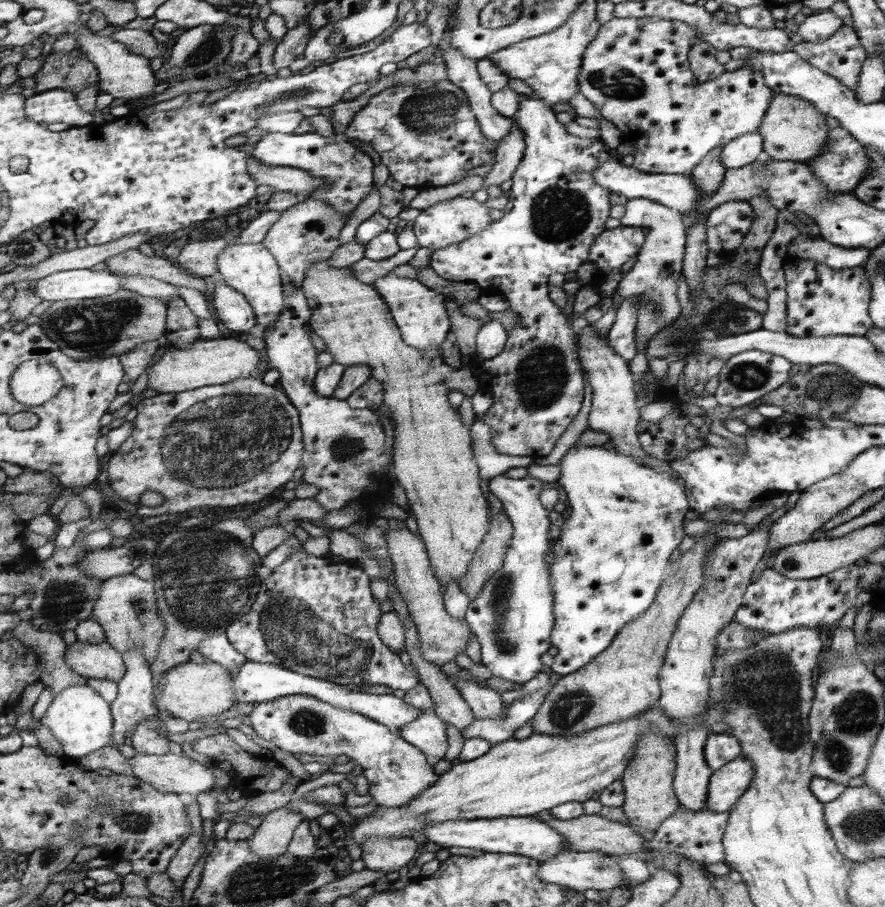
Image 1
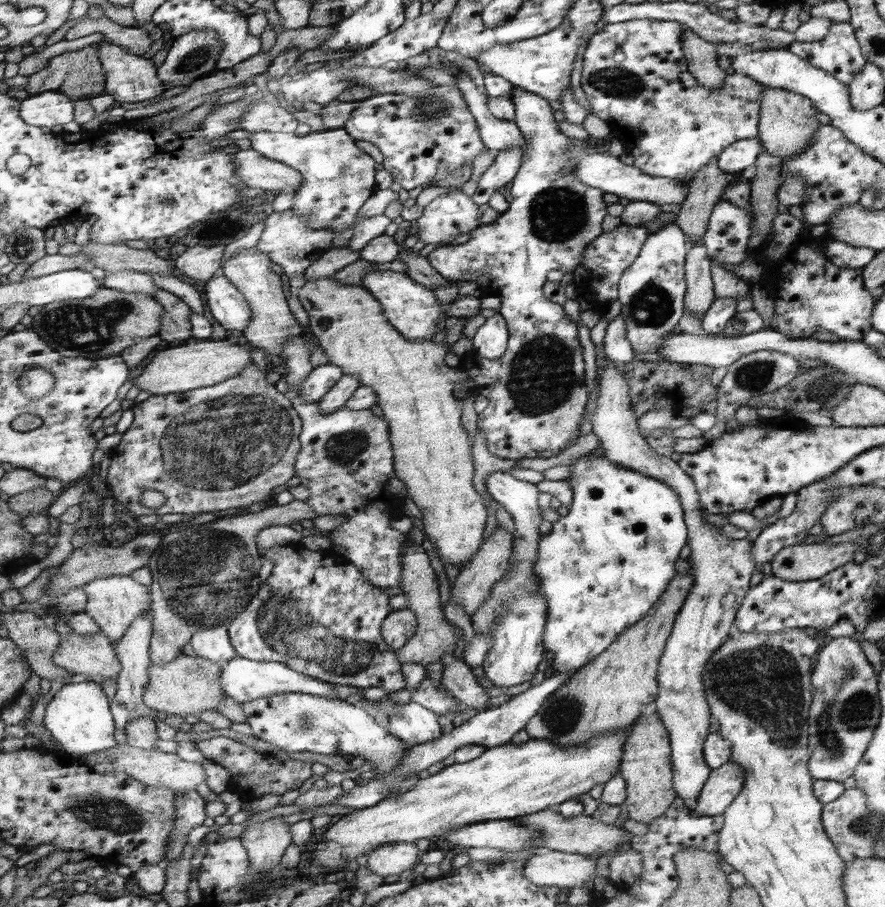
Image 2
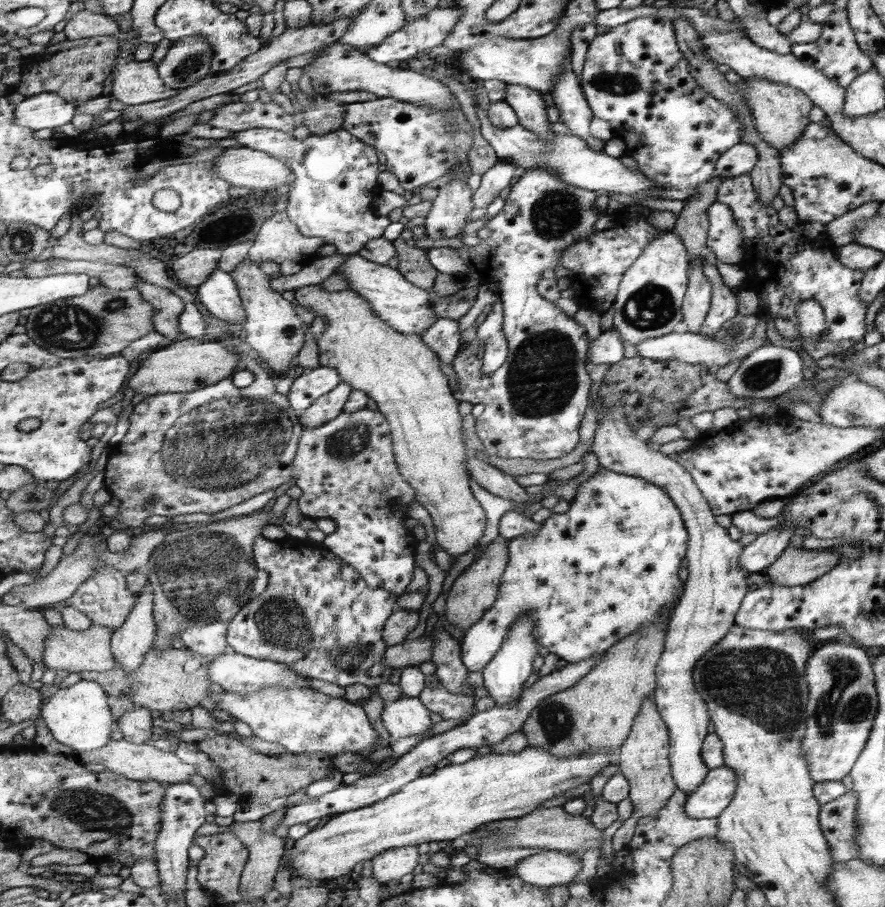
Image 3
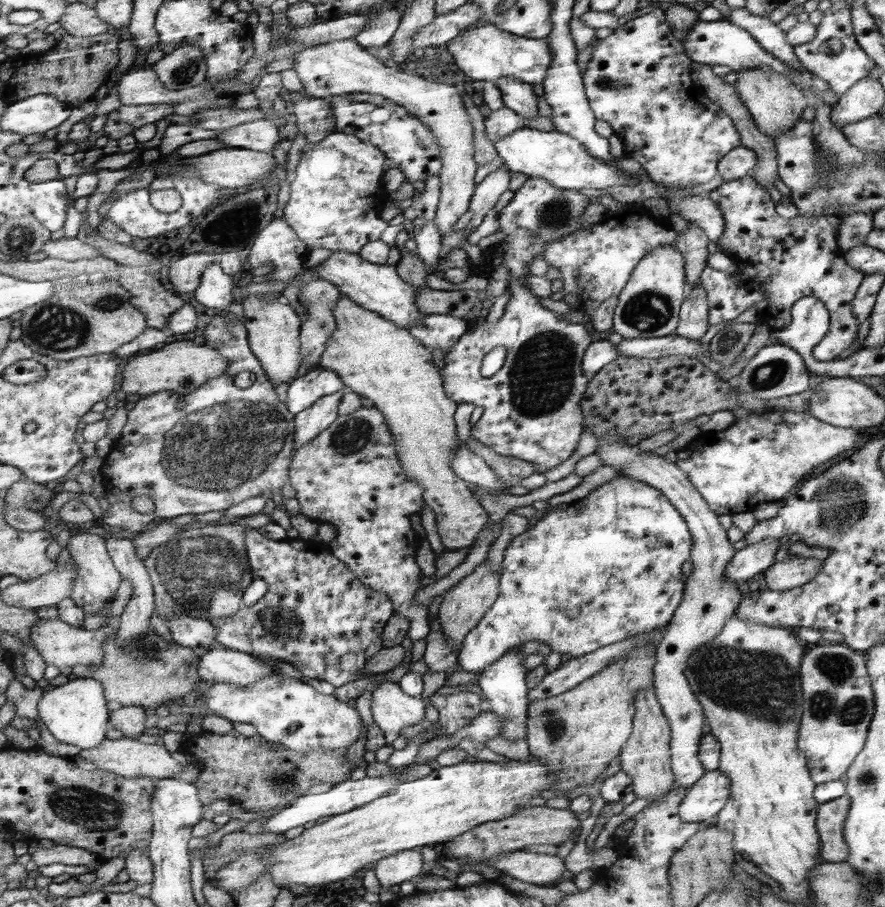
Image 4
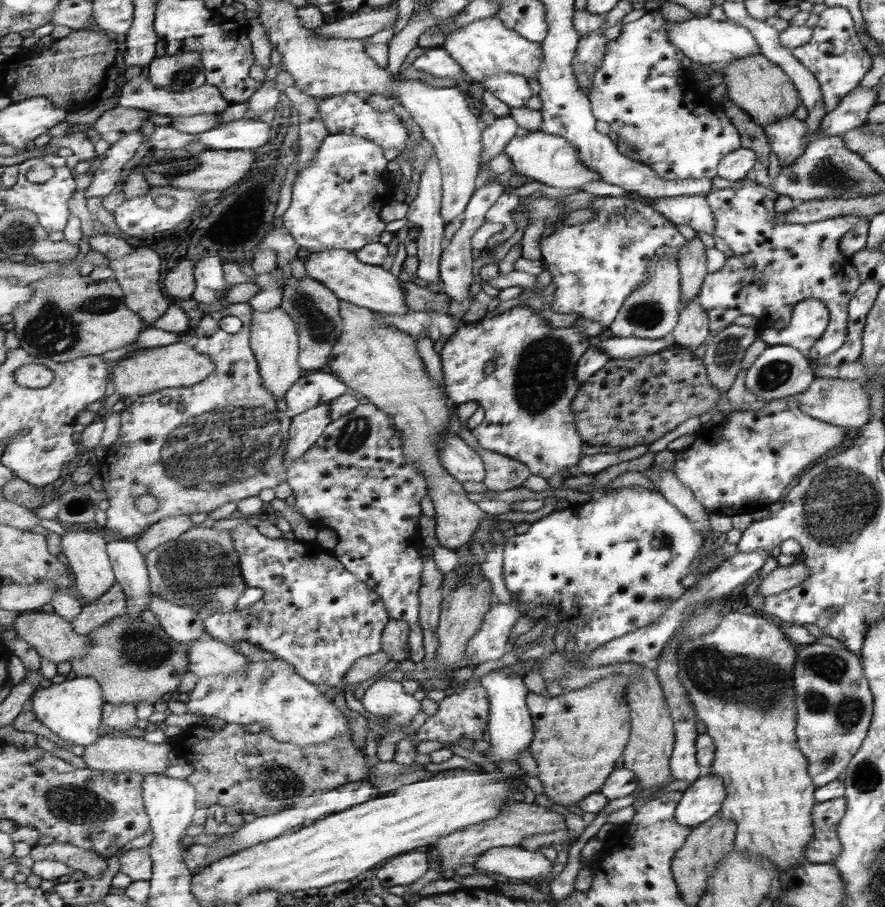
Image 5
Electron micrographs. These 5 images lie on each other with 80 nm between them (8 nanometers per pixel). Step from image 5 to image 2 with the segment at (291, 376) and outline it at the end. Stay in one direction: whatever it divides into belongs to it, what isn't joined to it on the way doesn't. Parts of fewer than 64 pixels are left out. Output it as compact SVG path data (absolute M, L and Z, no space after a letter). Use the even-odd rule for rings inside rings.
M258 247L241 250L226 259L221 265L225 277L244 295L251 308L251 319L243 333L248 340L248 347L253 351L265 350L266 354L275 354L279 357L283 353L283 344L290 338L302 336L300 324L290 314L282 292L282 280L272 270L270 255L263 253Z

